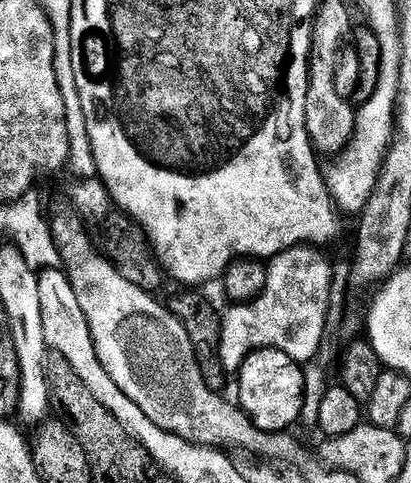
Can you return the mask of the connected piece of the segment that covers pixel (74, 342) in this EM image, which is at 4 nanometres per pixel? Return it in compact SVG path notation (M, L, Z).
M48 270L39 275L38 280L44 338L47 340L49 351L54 354L59 352L63 356L62 360L69 365L70 370L75 371L87 384L89 390L96 394L98 404L111 412L121 424L125 420L146 420L146 440L158 440L160 426L156 426L156 422L152 422L152 418L148 418L148 414L144 414L144 410L140 410L140 406L136 406L136 402L132 402L132 398L128 398L128 394L124 394L124 390L120 390L116 382L112 382L108 370L104 370L96 354L88 318L80 308L79 299L76 298L76 291L73 290L67 273L62 270Z

